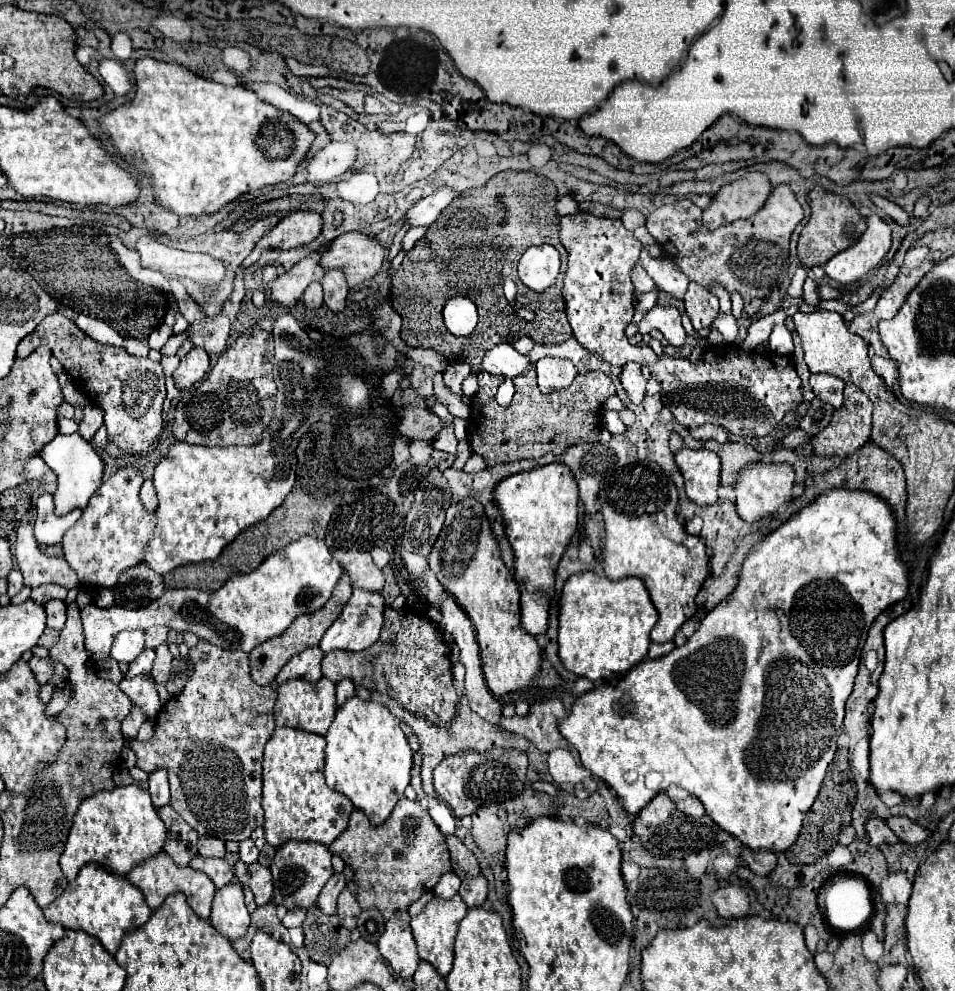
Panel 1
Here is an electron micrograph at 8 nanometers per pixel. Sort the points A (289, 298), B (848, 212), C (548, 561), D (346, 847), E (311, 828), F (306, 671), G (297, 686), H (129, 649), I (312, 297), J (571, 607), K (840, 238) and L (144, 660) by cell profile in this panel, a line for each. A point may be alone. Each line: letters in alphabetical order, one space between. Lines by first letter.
A
B K
C
D
E
F
G
H
I
J
L

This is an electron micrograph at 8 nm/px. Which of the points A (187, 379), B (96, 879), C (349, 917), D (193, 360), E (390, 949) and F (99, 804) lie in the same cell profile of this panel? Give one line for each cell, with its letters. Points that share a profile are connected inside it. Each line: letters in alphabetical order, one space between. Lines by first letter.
A D
B
C
E
F

